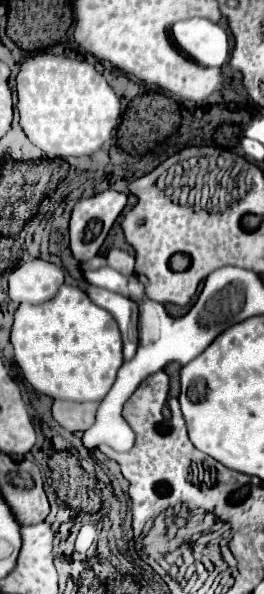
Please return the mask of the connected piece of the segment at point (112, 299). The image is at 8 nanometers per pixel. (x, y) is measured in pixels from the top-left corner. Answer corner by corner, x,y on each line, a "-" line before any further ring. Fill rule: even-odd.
96,286
88,288
88,296
96,306
108,310
118,322
124,340
124,358
130,360
136,354
138,346
138,304
128,296
108,292

